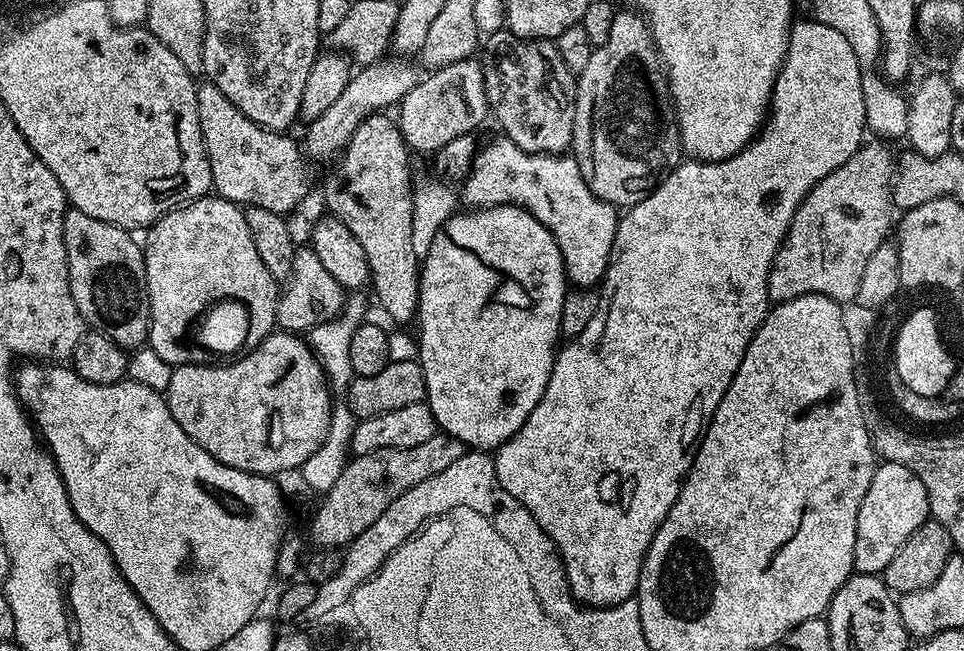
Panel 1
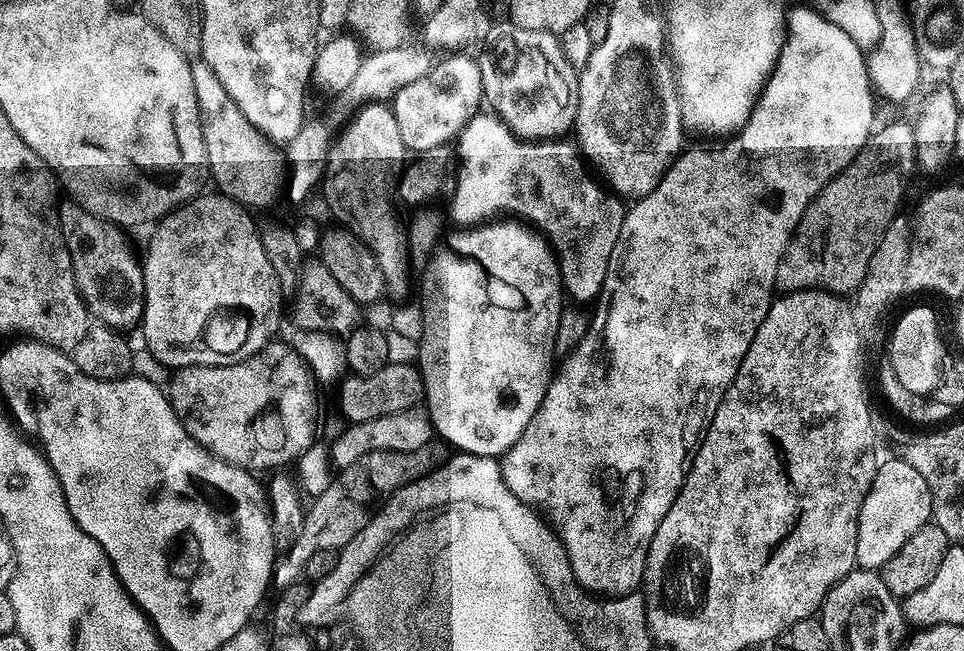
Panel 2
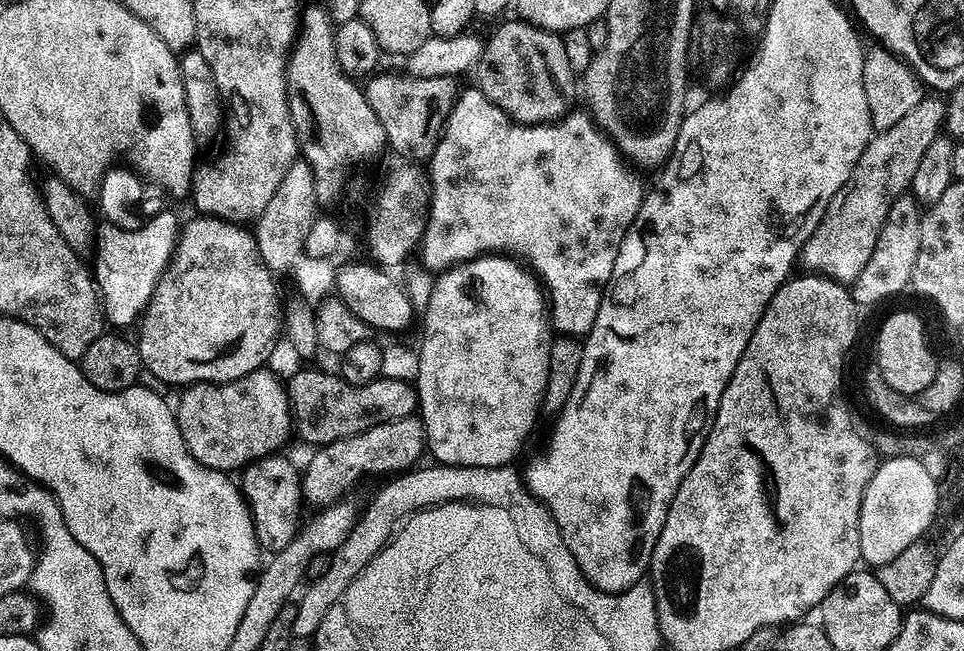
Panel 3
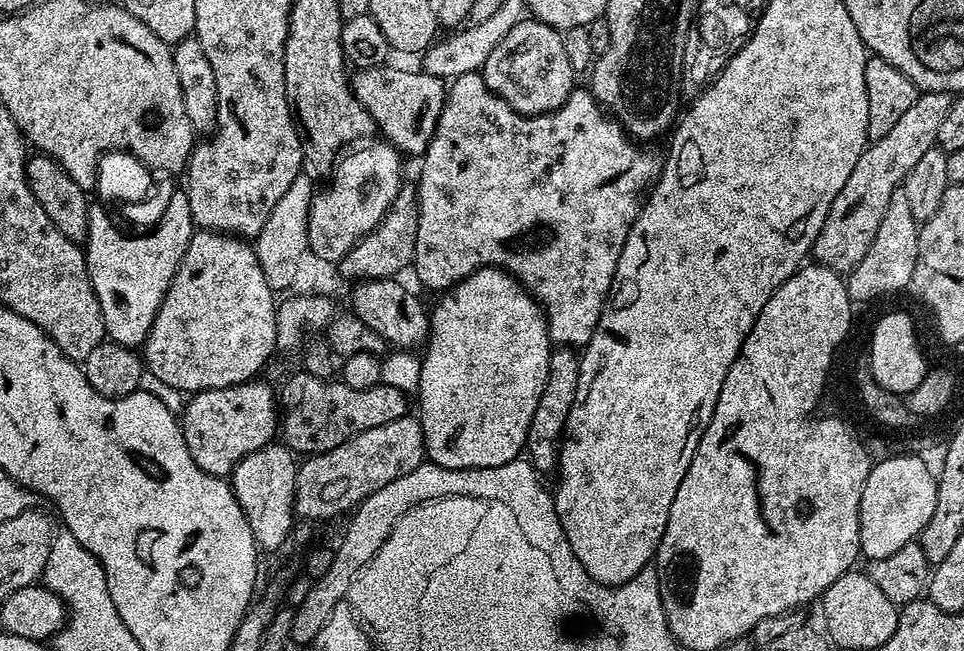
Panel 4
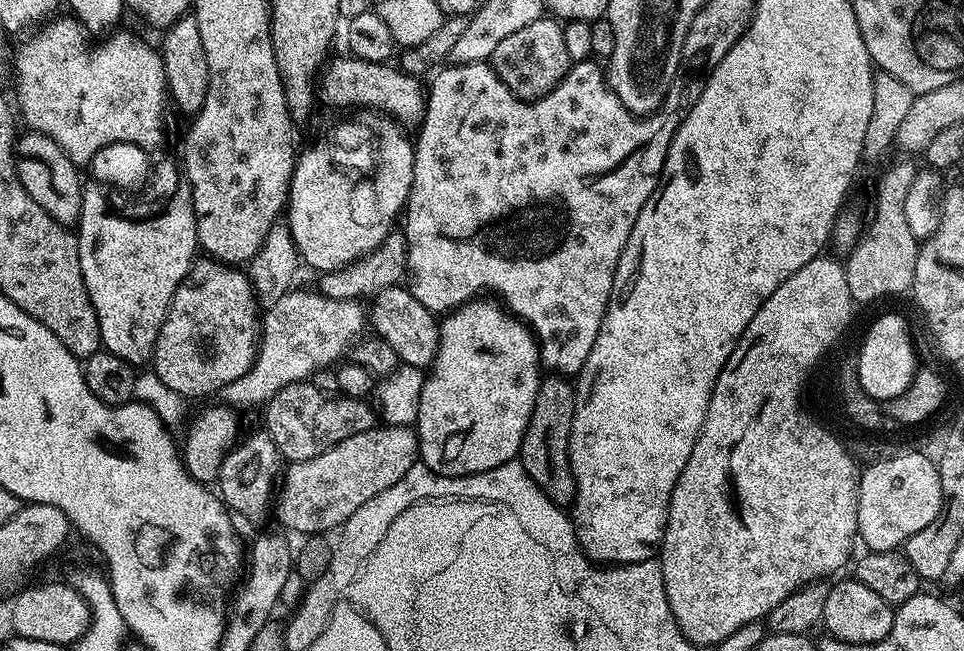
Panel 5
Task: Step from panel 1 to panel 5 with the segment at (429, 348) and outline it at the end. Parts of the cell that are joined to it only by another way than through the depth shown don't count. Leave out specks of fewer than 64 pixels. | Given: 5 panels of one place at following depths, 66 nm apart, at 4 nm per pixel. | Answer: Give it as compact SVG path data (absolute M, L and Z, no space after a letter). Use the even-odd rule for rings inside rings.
M473 298L451 309L439 321L440 345L427 369L418 402L414 427L420 440L419 459L427 468L443 476L485 472L517 459L522 434L530 422L534 398L542 379L540 350L532 329L507 307L480 299Z

